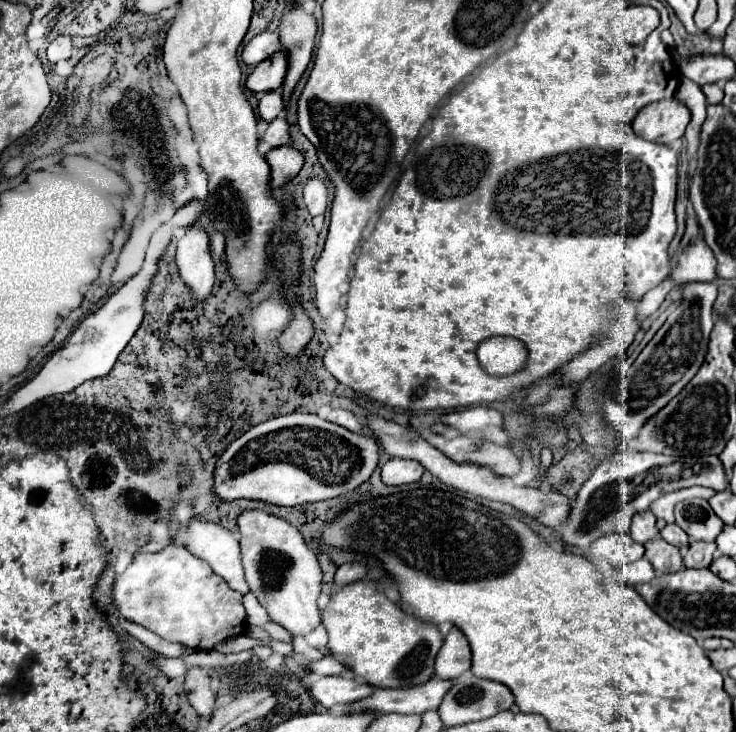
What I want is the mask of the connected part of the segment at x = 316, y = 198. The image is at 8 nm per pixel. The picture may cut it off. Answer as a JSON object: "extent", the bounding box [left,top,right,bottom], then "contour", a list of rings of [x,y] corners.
{"extent":[305,177,329,217],"contour":[[[313,177],[305,185],[305,205],[307,205],[309,213],[313,217],[325,213],[327,203],[329,203],[329,199],[327,199],[327,185],[325,185],[325,181],[319,179],[319,177]]]}

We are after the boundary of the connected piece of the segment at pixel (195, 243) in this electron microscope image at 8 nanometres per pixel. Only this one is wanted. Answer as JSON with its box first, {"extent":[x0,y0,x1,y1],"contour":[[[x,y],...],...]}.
{"extent":[177,227,215,303],"contour":[[[189,227],[177,243],[177,269],[185,287],[191,291],[193,299],[203,303],[213,289],[215,273],[213,259],[209,255],[207,233],[199,227]]]}

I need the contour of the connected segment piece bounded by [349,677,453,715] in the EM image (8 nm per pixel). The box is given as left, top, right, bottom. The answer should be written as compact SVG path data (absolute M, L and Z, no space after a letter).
M441 677L429 679L425 685L413 685L413 689L377 689L371 697L357 701L349 711L379 711L379 713L423 713L437 709L445 693L453 687L453 681Z

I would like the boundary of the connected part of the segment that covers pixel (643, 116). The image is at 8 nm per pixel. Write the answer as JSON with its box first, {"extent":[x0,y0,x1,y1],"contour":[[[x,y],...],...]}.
{"extent":[633,99,691,145],"contour":[[[677,99],[657,101],[647,105],[633,121],[633,131],[645,141],[669,145],[683,137],[691,113]]]}

